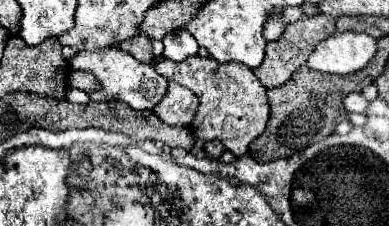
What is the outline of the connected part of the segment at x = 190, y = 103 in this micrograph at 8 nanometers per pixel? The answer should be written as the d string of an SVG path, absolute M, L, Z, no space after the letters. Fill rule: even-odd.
M169 81L165 97L153 109L161 121L167 125L189 127L199 107L199 99L193 91L179 85L177 81Z

